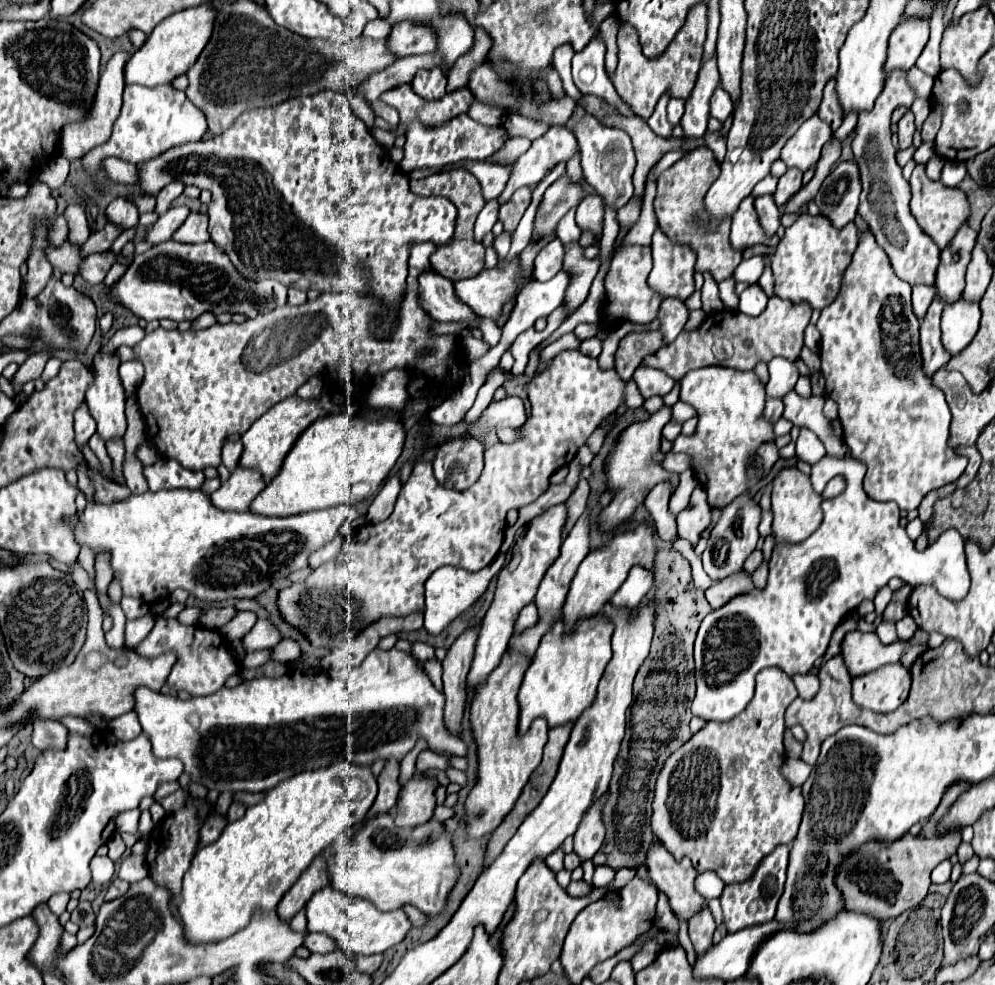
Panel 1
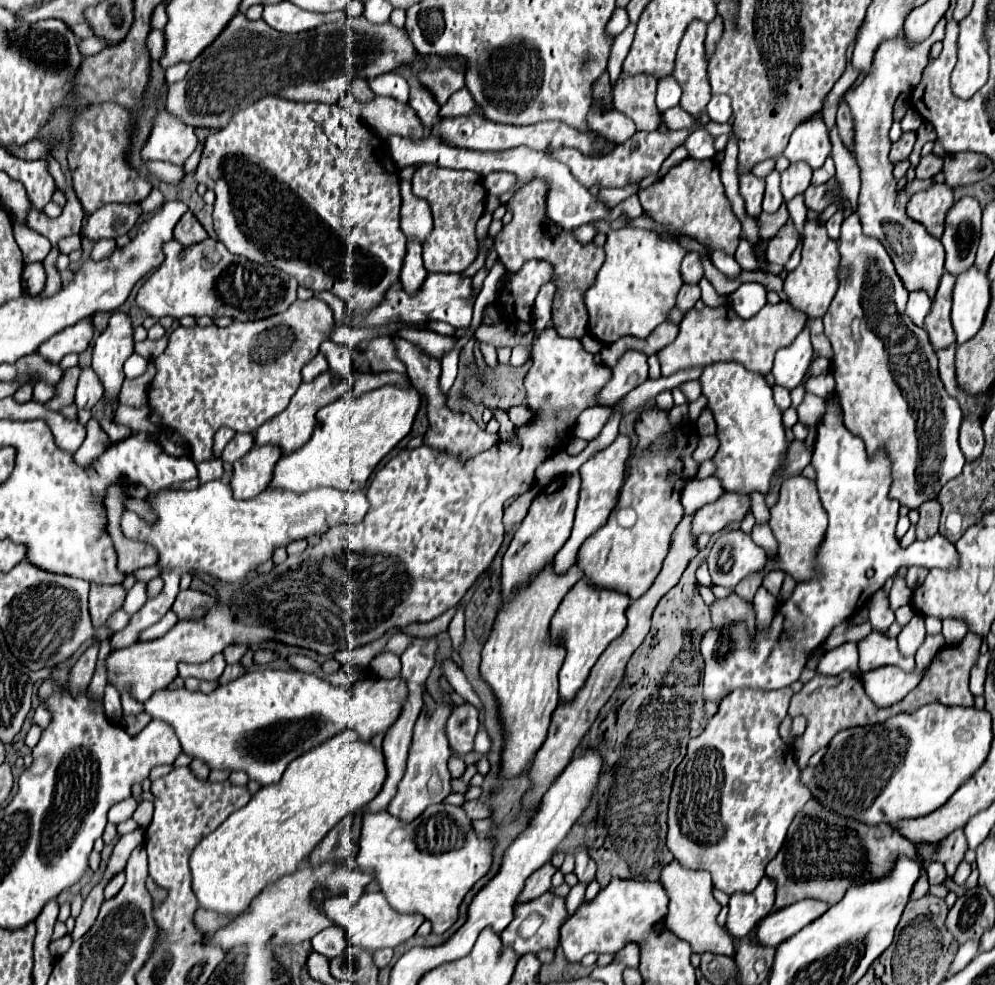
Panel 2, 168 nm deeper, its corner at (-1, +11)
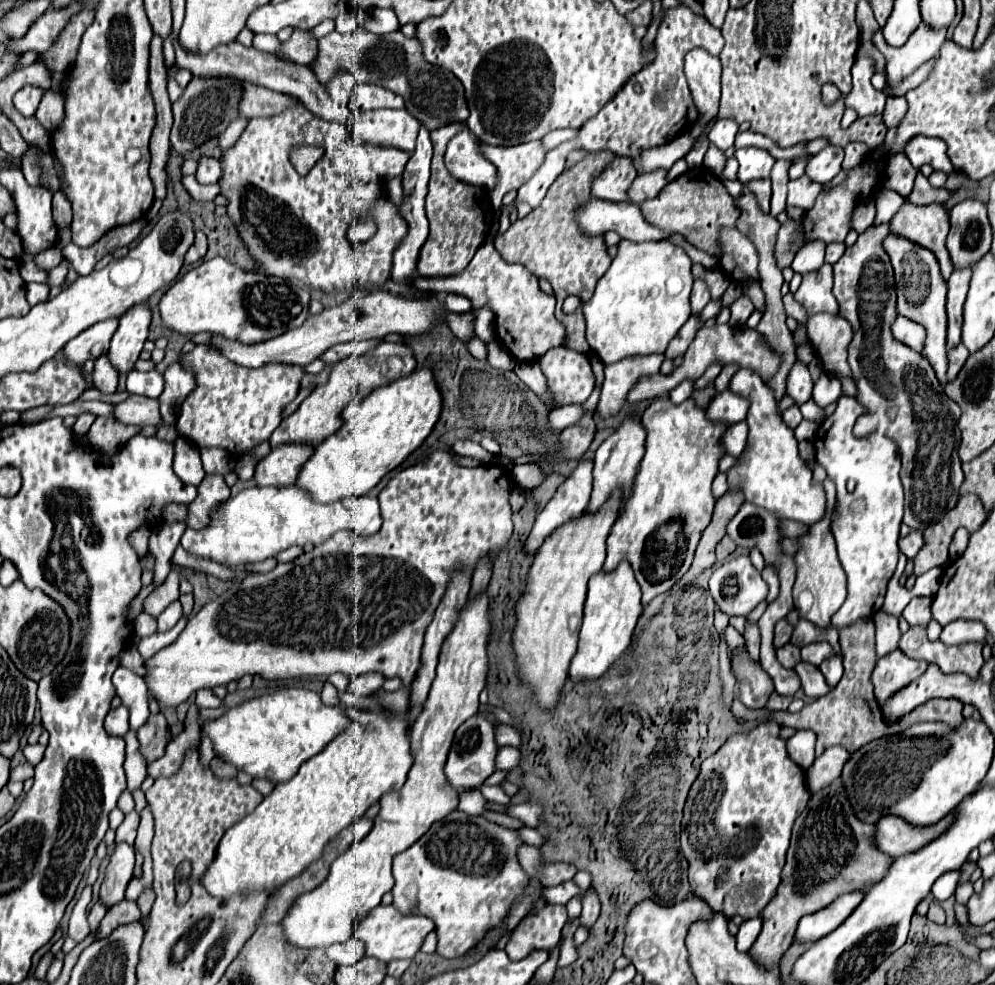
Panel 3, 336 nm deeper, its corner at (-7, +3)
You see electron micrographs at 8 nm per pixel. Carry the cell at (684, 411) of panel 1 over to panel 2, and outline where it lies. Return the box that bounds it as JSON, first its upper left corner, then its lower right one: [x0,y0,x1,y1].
[697,409,715,435]

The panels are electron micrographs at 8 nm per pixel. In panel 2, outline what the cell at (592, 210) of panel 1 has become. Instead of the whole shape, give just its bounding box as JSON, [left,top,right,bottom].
[599,189,631,209]

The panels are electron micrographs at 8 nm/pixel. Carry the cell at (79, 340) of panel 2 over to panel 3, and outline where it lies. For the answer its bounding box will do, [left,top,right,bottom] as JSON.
[63,319,119,367]

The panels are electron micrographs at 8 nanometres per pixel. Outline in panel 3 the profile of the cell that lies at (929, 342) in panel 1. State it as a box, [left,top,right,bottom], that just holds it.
[947,269,971,349]

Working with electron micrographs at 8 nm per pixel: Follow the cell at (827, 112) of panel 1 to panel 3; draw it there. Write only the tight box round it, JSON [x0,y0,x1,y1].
[843,143,869,169]

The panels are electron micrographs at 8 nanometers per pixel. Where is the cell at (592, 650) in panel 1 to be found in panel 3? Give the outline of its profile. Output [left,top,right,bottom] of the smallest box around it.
[569,561,641,679]

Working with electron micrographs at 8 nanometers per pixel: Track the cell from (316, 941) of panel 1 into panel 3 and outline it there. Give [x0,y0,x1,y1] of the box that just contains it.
[327,937,365,965]

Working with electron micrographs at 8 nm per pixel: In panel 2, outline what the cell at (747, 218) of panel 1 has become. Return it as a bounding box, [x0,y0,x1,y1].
[739,175,765,217]

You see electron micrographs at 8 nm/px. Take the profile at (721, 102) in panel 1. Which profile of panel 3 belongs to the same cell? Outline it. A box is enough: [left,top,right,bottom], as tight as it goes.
[707,119,737,151]

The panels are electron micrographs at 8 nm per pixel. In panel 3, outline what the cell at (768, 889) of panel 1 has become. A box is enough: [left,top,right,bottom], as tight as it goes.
[737,917,761,953]

